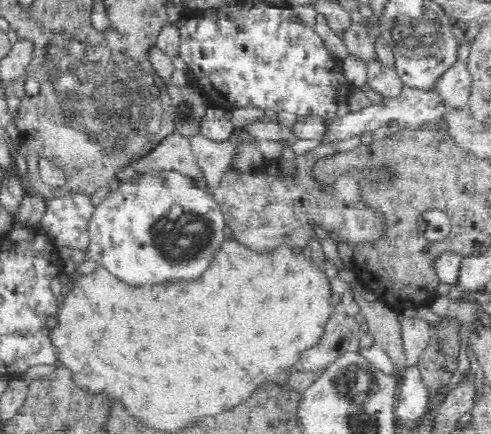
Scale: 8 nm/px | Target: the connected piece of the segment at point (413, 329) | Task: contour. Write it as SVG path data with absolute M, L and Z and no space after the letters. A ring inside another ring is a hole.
M419 317L405 319L401 324L402 340L406 354L406 366L420 366L421 357L432 343L431 324Z

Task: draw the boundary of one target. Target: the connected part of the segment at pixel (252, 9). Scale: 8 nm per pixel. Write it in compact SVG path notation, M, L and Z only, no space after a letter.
M240 1L221 9L200 9L194 18L178 19L178 56L194 74L194 85L207 95L209 104L216 108L234 110L240 106L292 112L298 116L313 115L323 120L348 114L348 100L353 89L345 80L340 61L328 53L324 41L314 26L302 23L295 11L288 7L249 6Z

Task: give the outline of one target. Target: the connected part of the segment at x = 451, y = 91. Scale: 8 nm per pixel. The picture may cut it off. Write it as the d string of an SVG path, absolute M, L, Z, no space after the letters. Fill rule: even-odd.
M457 60L451 68L442 72L434 90L445 102L447 109L467 108L468 96L471 93L471 76L466 63Z

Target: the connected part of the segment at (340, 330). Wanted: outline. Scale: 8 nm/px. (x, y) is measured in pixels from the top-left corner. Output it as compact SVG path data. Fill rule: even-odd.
M340 303L336 304L334 314L328 318L317 346L300 354L298 362L294 365L295 371L300 373L325 370L334 364L338 354L350 353L350 350L359 349L359 334L361 325L342 309Z

